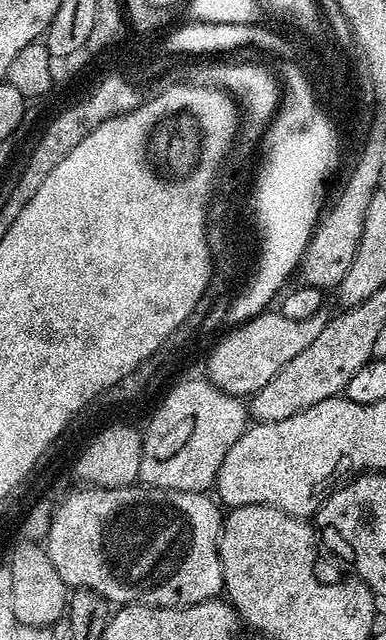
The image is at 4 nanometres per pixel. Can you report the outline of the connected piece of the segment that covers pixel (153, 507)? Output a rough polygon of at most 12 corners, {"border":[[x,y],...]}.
{"border":[[79,488],[48,557],[119,607],[224,592],[206,492]]}

